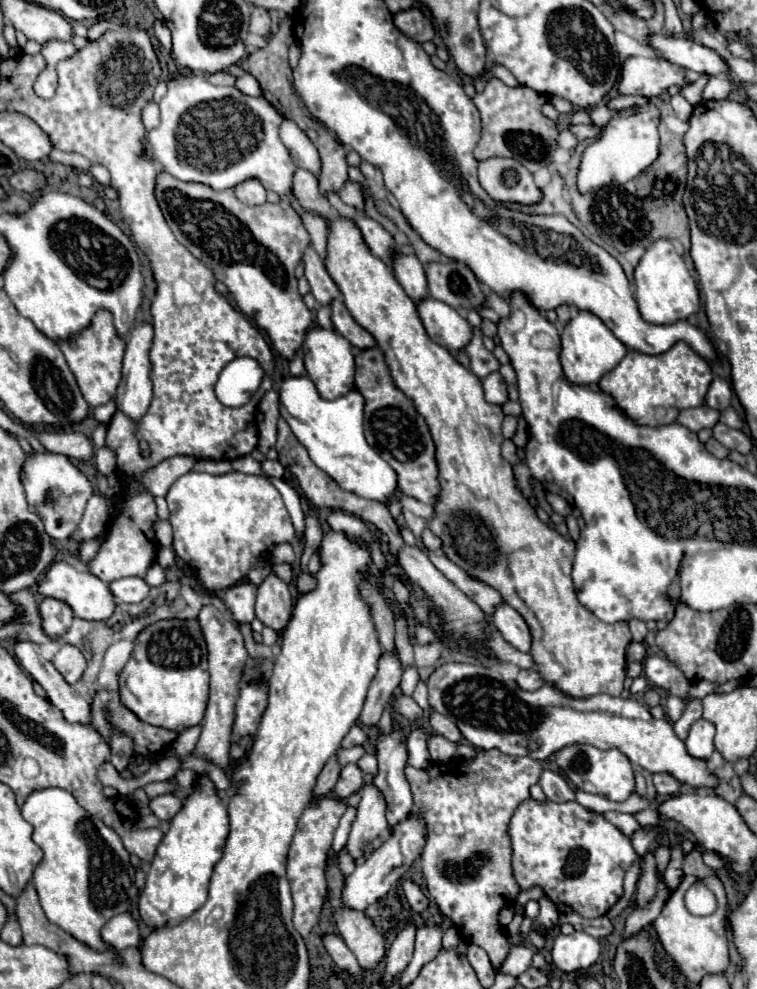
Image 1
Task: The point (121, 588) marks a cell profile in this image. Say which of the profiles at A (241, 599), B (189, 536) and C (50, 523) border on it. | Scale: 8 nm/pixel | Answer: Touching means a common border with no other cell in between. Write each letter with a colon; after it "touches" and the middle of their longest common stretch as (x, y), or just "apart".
A: apart
B: apart
C: apart

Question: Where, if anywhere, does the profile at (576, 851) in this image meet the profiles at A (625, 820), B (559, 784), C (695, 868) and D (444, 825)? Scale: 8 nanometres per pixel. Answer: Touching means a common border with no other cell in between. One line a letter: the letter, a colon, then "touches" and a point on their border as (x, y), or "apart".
A: touches (615, 826)
B: touches (560, 801)
C: apart
D: touches (511, 846)

